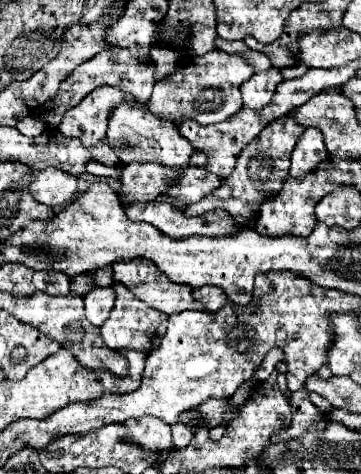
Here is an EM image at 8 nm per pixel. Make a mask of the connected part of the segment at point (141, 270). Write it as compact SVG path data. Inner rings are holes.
M135 258L135 260L121 260L117 264L111 266L113 268L113 282L123 284L125 288L129 288L139 300L145 300L151 308L161 310L165 314L173 314L173 312L185 312L185 310L201 310L201 302L193 300L191 296L191 288L189 286L179 286L173 284L169 278L165 278L161 274L161 270L143 258Z

